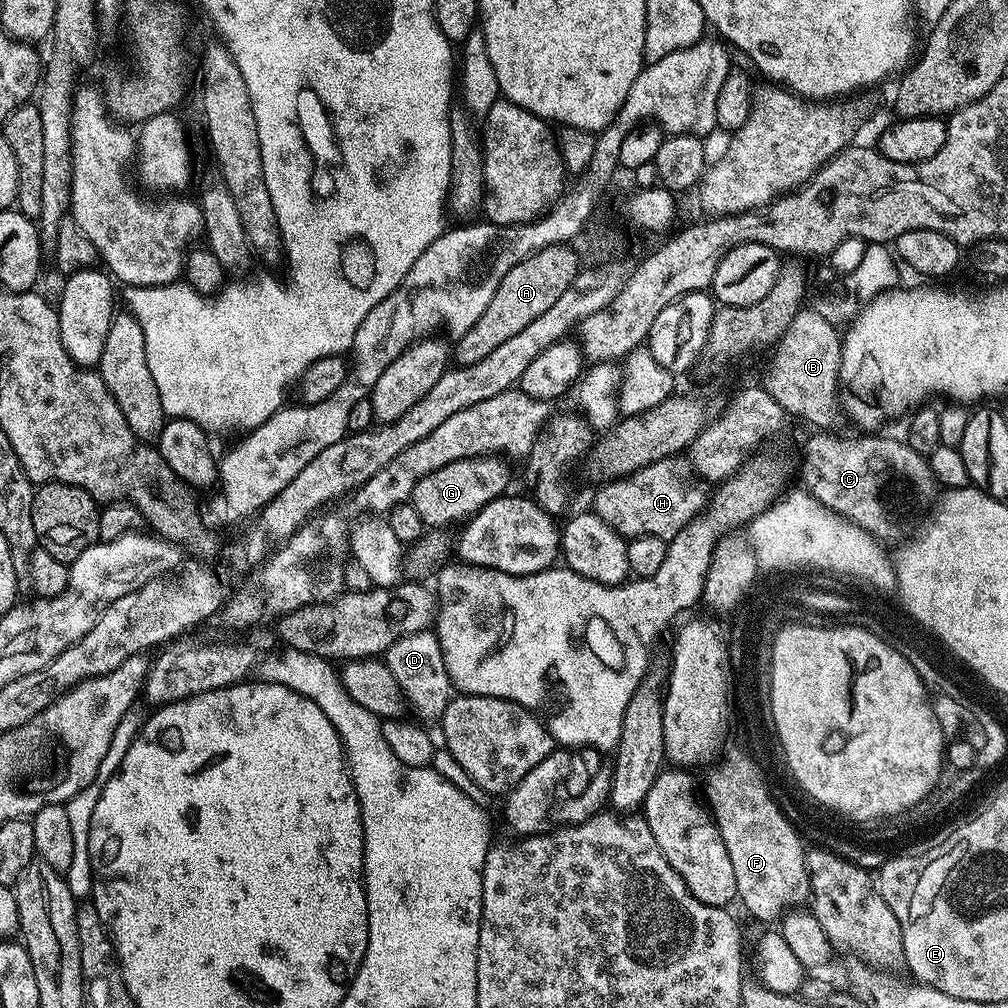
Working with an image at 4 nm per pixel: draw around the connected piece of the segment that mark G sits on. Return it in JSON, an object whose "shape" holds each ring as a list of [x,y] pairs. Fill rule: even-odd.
{"shape":[[[496,454],[468,456],[464,460],[450,462],[426,474],[426,478],[422,478],[418,486],[414,486],[410,502],[429,529],[443,529],[448,526],[444,524],[450,524],[454,520],[467,521],[481,508],[485,508],[491,500],[497,500],[509,491],[507,462],[509,463],[507,459]]]}

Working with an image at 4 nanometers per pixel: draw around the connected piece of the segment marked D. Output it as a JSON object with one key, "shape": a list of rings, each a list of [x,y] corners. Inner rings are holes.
{"shape":[[[425,630],[398,638],[398,642],[389,646],[382,659],[388,665],[390,674],[398,678],[398,686],[404,691],[405,701],[411,707],[413,704],[426,719],[439,721],[452,700],[454,689],[452,679],[446,674],[446,662],[442,658],[440,639],[436,637],[435,631]]]}

